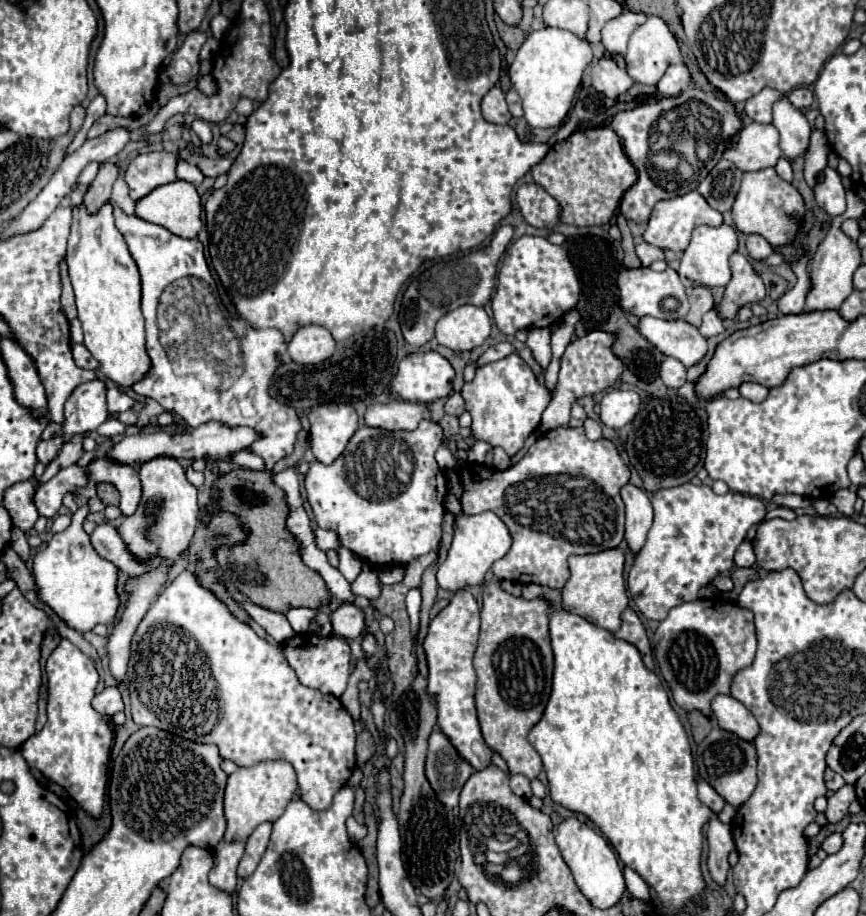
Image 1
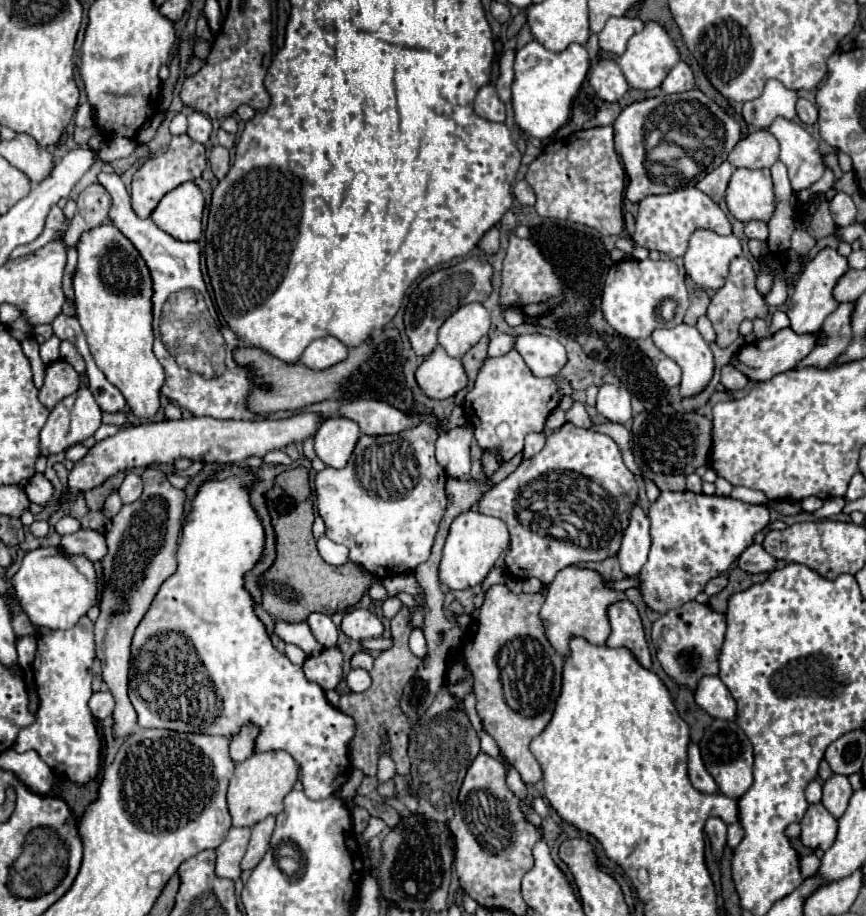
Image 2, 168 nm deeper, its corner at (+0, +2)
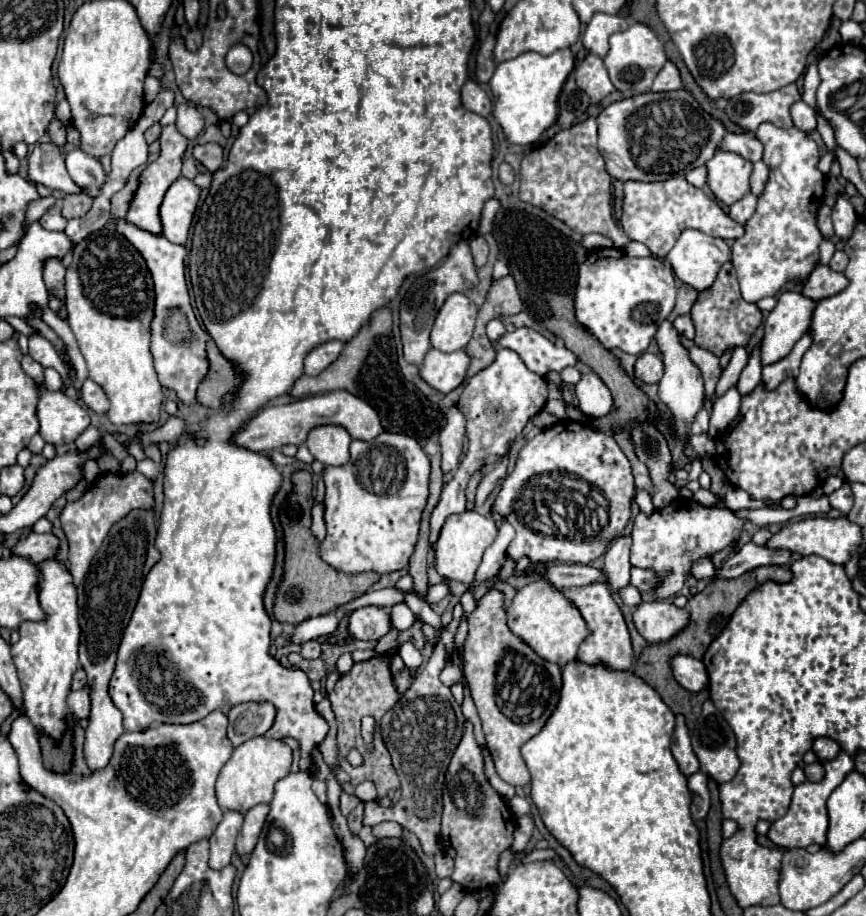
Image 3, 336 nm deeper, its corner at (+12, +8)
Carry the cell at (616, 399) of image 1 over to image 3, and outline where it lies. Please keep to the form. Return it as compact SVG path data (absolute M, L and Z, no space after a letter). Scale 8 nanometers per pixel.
M594 372L580 378L580 382L576 384L576 398L580 410L590 418L606 416L614 404L608 386Z

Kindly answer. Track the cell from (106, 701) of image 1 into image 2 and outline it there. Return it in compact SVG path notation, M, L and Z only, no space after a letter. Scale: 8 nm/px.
M94 692L90 698L90 710L98 720L104 720L114 710L114 696L110 692Z

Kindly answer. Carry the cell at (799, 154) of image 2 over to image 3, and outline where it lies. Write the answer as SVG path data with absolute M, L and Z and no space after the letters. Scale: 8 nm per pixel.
M770 122L762 124L756 132L756 138L764 146L764 162L770 168L768 182L764 186L764 192L758 196L758 206L756 214L744 224L746 234L738 238L732 246L732 266L736 268L738 282L740 282L740 292L746 302L756 304L758 300L766 296L776 296L788 282L804 284L808 280L808 274L818 266L818 246L824 240L818 226L818 210L822 206L824 198L824 174L818 170L818 160L820 152L816 142L804 134L798 128L778 128Z

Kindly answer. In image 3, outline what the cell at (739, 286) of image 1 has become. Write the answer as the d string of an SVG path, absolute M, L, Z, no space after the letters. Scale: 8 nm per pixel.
M726 262L720 268L714 286L710 290L704 290L698 294L698 300L692 306L690 316L692 316L692 322L696 328L696 338L694 338L696 346L710 350L716 356L722 356L730 348L746 346L750 336L754 334L754 330L762 324L762 312L758 310L758 306L744 302L744 298L740 296L736 272L730 262Z

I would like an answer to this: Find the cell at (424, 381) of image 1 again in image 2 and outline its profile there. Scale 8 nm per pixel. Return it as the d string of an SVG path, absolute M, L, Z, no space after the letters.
M436 346L418 366L416 382L428 398L450 398L468 384L468 378L460 360L448 356L442 346Z

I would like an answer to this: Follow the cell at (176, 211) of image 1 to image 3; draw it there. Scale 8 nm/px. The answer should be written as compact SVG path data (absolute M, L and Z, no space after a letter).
M178 178L168 188L164 202L160 206L160 218L164 226L164 236L170 242L182 246L186 244L198 200L200 200L200 188L188 178Z

